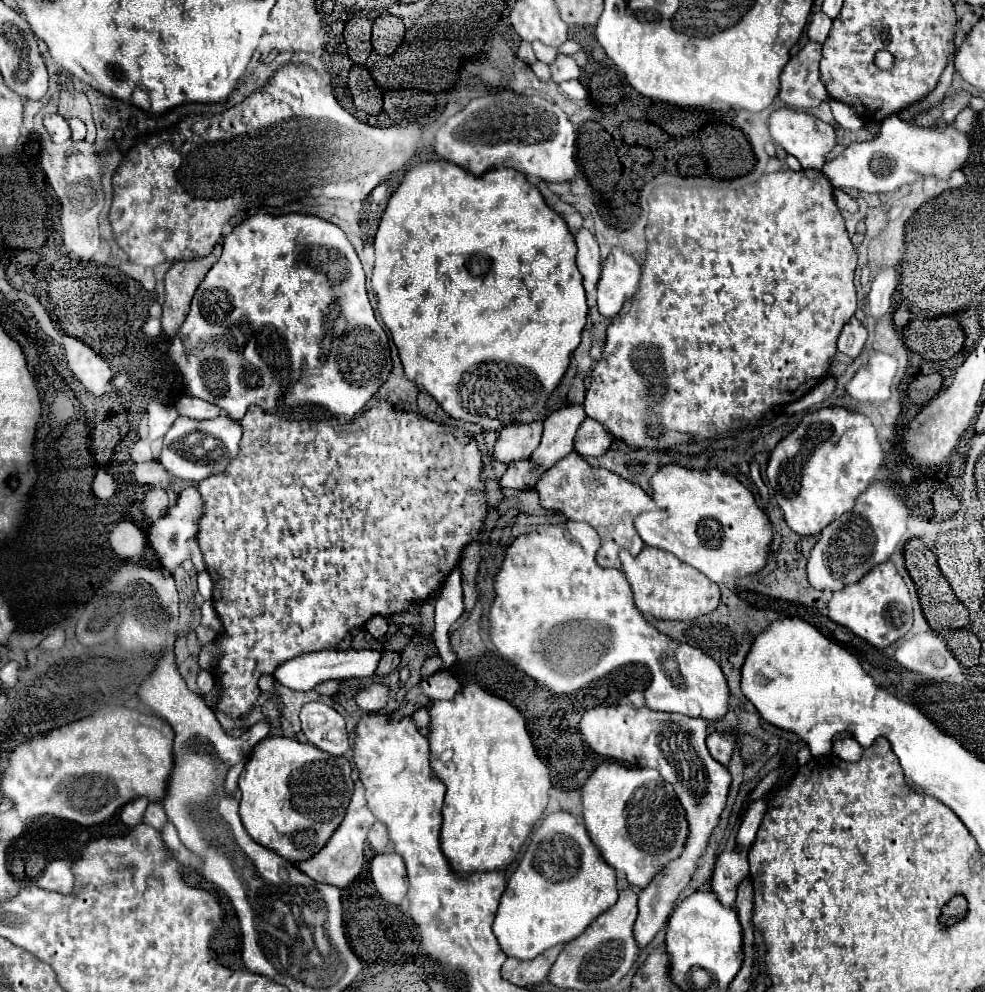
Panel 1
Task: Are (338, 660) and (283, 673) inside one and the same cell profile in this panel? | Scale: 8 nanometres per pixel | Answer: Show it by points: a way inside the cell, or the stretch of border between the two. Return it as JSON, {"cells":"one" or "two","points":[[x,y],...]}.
{"cells":"one","points":[[296,669]]}

